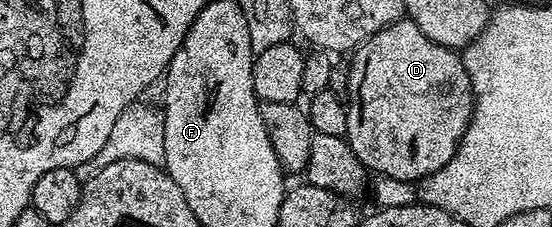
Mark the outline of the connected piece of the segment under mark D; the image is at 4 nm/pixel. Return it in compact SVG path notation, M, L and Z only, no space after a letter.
M403 19L376 31L353 50L351 57L354 58L350 61L345 138L360 164L371 174L411 183L421 182L423 177L446 165L458 150L466 125L474 114L472 83L461 56L453 48L432 43L414 21Z

